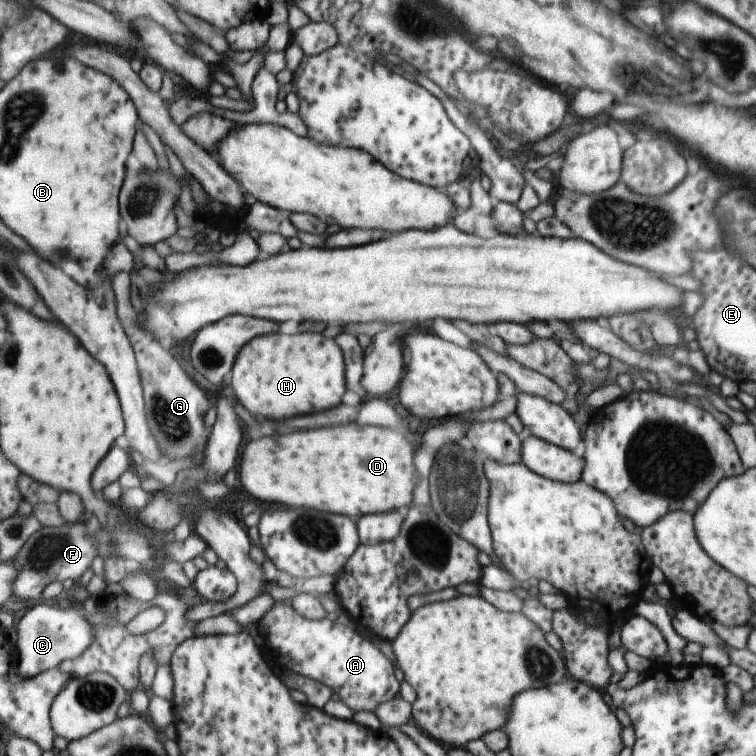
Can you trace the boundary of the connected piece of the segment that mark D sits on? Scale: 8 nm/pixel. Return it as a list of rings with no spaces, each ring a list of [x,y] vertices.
[[[343,424],[319,430],[303,430],[291,434],[275,434],[263,438],[248,438],[239,452],[236,470],[243,490],[265,504],[281,504],[295,508],[309,508],[345,516],[359,516],[369,512],[404,511],[411,505],[411,472],[413,448],[411,444],[385,428]]]

